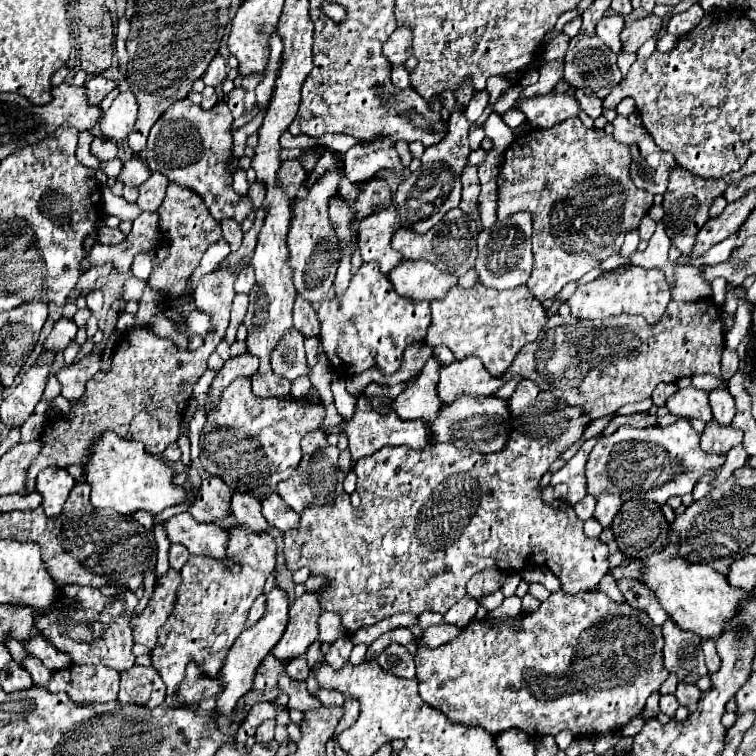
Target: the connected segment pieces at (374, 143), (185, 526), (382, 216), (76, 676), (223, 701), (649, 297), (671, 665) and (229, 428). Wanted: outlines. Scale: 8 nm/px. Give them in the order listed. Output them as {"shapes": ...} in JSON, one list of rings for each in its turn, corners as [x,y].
{"shapes":[[[[362,140],[344,156],[344,176],[352,184],[376,175],[382,168],[390,170],[394,176],[404,176],[404,166],[394,144],[388,144],[388,140]]],[[[188,512],[172,516],[166,524],[166,534],[168,540],[174,544],[182,544],[190,550],[190,554],[200,554],[200,556],[210,556],[218,562],[222,562],[230,572],[240,572],[242,564],[228,558],[228,540],[230,532],[216,524],[198,524],[192,520]]],[[[382,208],[374,212],[360,224],[360,254],[362,260],[376,260],[380,264],[380,272],[388,274],[396,264],[400,264],[402,254],[396,252],[390,244],[394,236],[396,210]]],[[[72,666],[64,672],[52,672],[50,692],[66,692],[74,704],[106,704],[118,700],[120,674],[110,668]]],[[[274,588],[270,594],[268,594],[268,600],[266,600],[266,610],[264,610],[264,616],[250,628],[250,630],[244,630],[236,642],[232,644],[226,660],[224,660],[224,666],[220,670],[220,684],[222,684],[222,692],[216,696],[216,718],[222,718],[222,716],[230,716],[232,714],[232,708],[236,706],[236,702],[252,688],[252,682],[254,682],[254,676],[256,676],[256,670],[258,666],[262,664],[262,660],[272,652],[272,648],[276,646],[276,642],[282,638],[284,634],[284,628],[286,628],[286,622],[288,622],[288,598],[282,590]]],[[[630,268],[622,276],[600,276],[594,282],[582,284],[576,288],[572,298],[566,302],[570,306],[572,316],[578,318],[606,318],[616,314],[642,314],[648,324],[654,324],[664,314],[666,304],[670,302],[670,286],[660,270],[646,268]]],[[[670,618],[662,626],[664,632],[664,668],[674,672],[680,682],[696,684],[708,674],[700,638],[692,632],[680,630]]],[[[236,378],[224,390],[220,410],[210,416],[200,434],[200,462],[232,490],[262,500],[276,492],[276,486],[288,480],[298,468],[298,442],[306,432],[318,428],[322,418],[322,404],[314,404],[306,398],[256,398],[250,388],[250,378]]]]}

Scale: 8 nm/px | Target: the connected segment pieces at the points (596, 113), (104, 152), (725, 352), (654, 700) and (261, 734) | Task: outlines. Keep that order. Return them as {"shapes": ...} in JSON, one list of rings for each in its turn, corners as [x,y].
{"shapes":[[[[575,88],[575,92],[575,96],[580,104],[580,108],[591,118],[596,119],[602,115],[602,99],[599,99],[597,96],[588,96],[578,88]]],[[[96,136],[96,138],[92,140],[90,152],[92,152],[92,154],[98,158],[98,160],[106,162],[106,160],[116,158],[118,148],[116,148],[116,142],[112,142],[110,138],[106,138],[106,136]]],[[[722,348],[722,376],[728,380],[738,370],[738,352],[730,348]]],[[[660,692],[652,694],[648,700],[646,700],[646,706],[644,706],[644,720],[652,720],[660,714],[660,708],[658,708],[658,700],[660,700]]],[[[268,720],[266,724],[260,724],[260,728],[254,734],[256,744],[270,744],[274,740],[274,726],[276,726],[274,720]]]]}

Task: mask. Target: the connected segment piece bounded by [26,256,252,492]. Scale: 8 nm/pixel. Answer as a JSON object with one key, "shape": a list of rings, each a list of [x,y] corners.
{"shape":[[[244,256],[240,264],[208,272],[200,278],[194,296],[196,296],[196,308],[210,314],[214,332],[204,338],[204,346],[200,350],[188,350],[180,352],[172,340],[156,338],[150,330],[128,330],[120,336],[116,354],[112,360],[112,370],[108,374],[96,374],[92,380],[86,382],[88,402],[80,400],[72,404],[72,414],[58,416],[46,420],[44,434],[40,440],[44,440],[44,448],[40,450],[40,456],[32,462],[32,468],[28,470],[26,480],[26,492],[34,490],[36,474],[42,468],[48,466],[74,466],[74,464],[86,464],[92,442],[100,438],[102,432],[110,430],[120,438],[134,438],[146,444],[148,452],[160,454],[168,444],[176,442],[180,434],[180,422],[182,414],[186,410],[186,402],[192,396],[192,390],[198,382],[198,378],[206,370],[206,360],[214,352],[216,344],[224,338],[228,318],[230,318],[230,304],[234,298],[234,282],[238,278],[238,272],[248,266],[252,256]]]}

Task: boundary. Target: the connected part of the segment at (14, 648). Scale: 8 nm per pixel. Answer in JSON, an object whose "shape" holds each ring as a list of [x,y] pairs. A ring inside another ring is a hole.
{"shape":[[[8,636],[8,650],[10,650],[10,654],[12,654],[12,658],[14,658],[16,662],[24,662],[26,656],[30,656],[28,650],[26,650],[22,644],[18,644],[12,636]]]}

